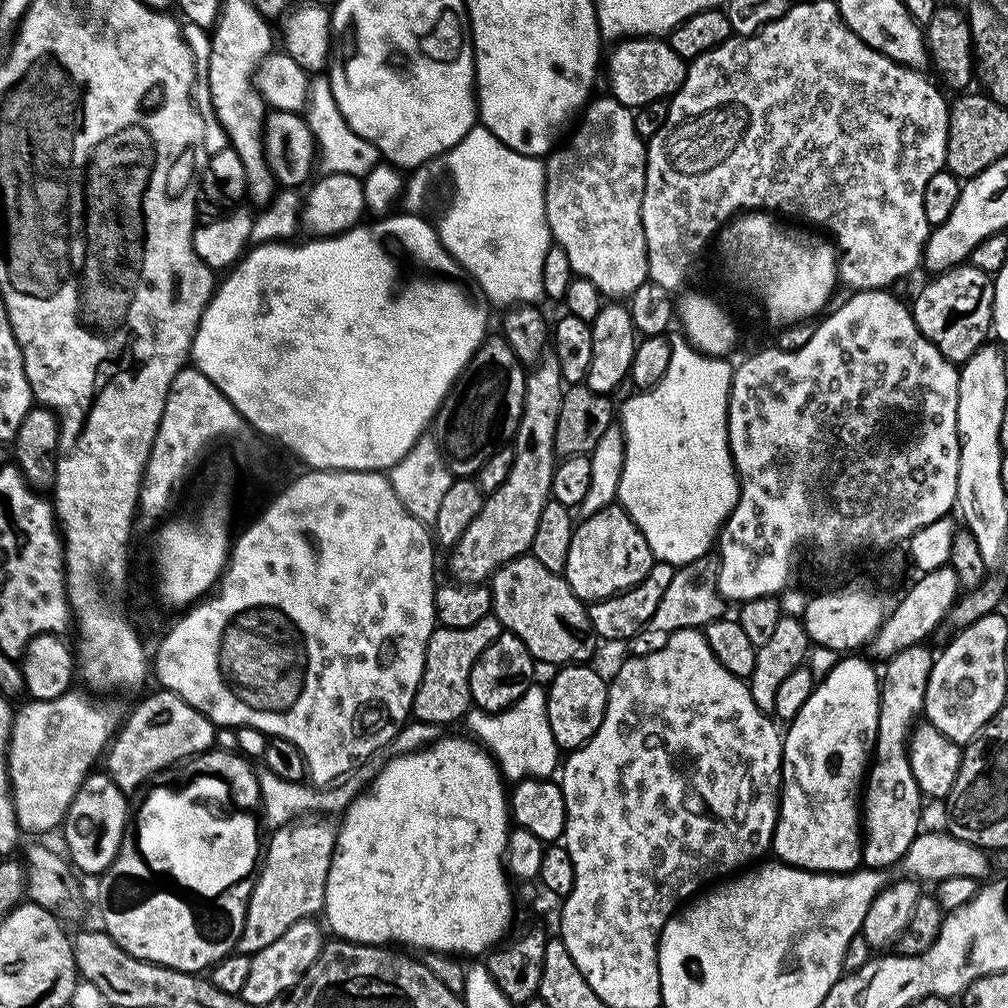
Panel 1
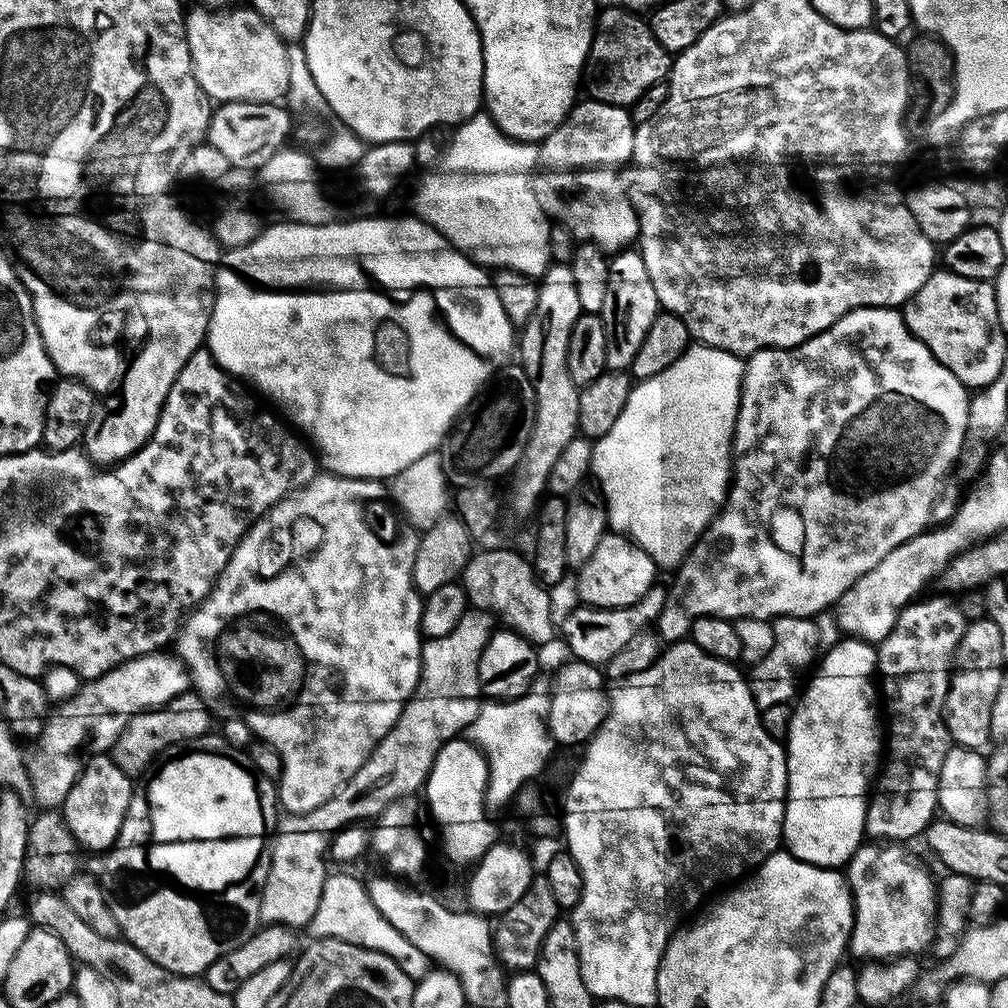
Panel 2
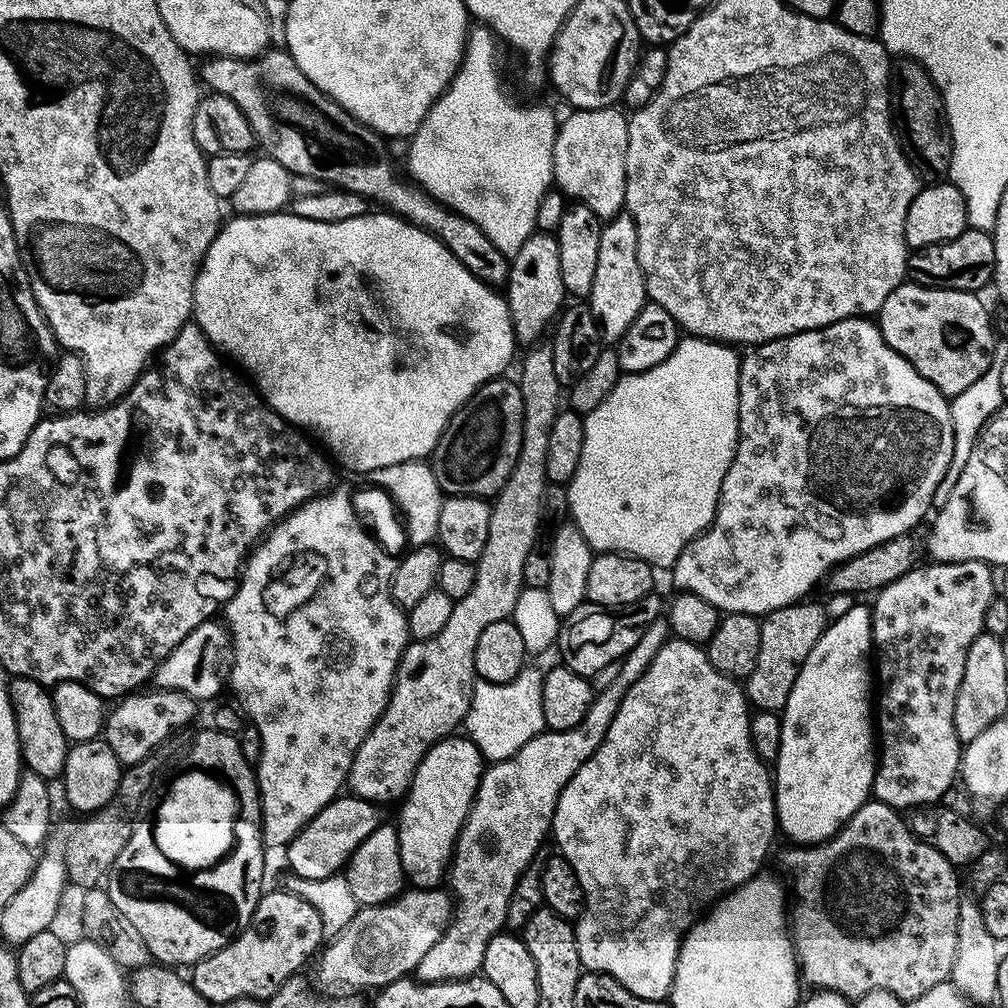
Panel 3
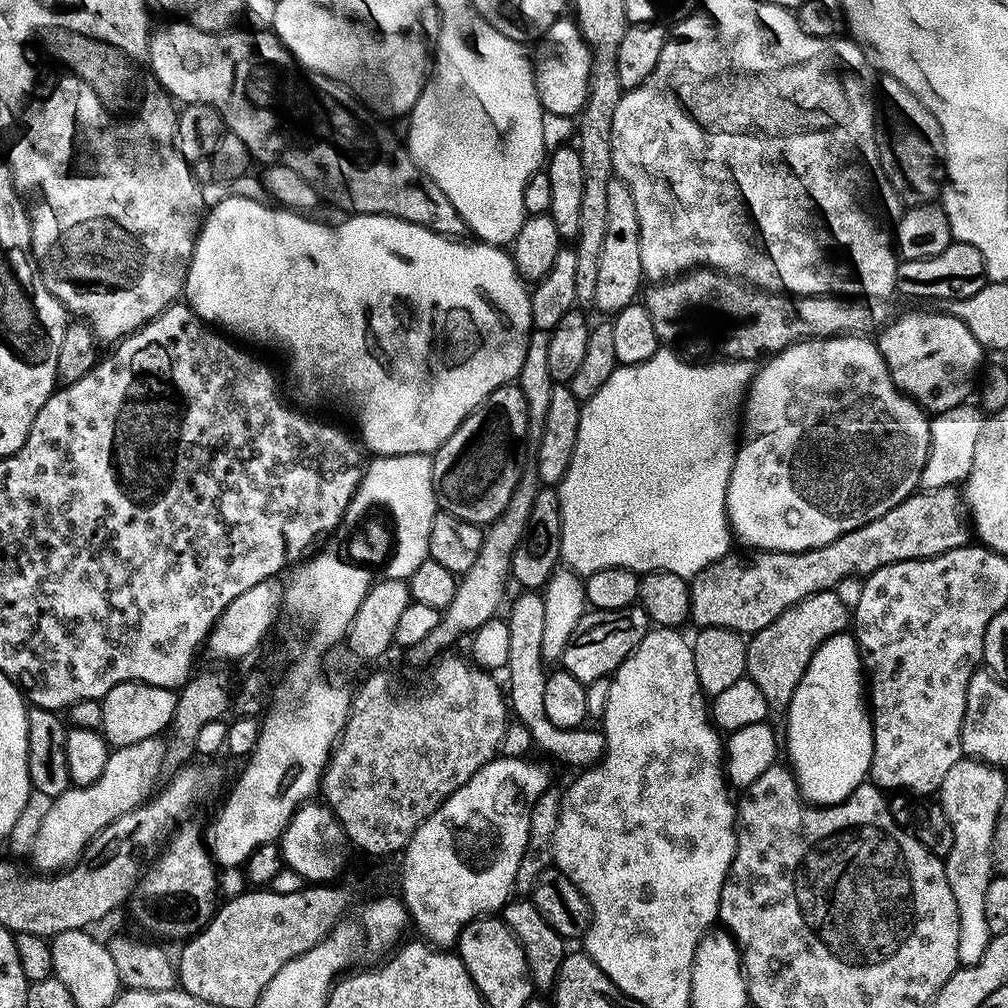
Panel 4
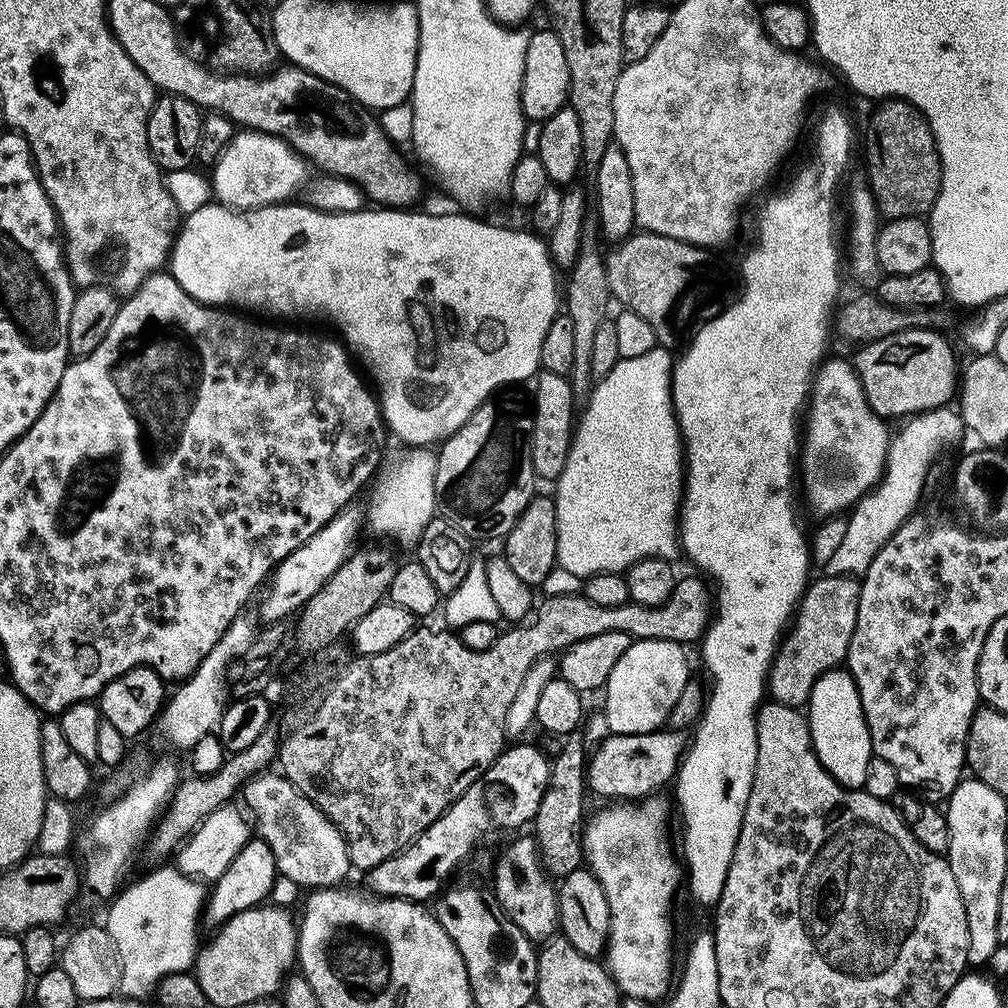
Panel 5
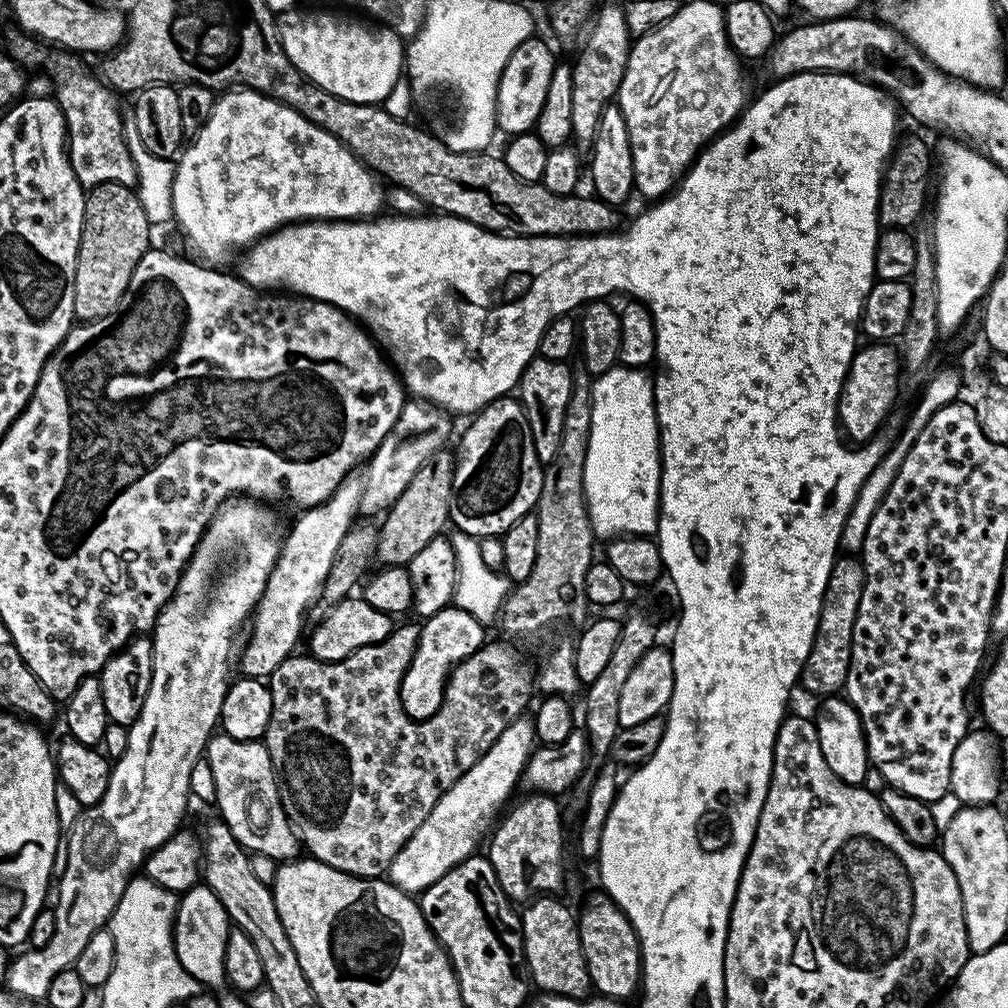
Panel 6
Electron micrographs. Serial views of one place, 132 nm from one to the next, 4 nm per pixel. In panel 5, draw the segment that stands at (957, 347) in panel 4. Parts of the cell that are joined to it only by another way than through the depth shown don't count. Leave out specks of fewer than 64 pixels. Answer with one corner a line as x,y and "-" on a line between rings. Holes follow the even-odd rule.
907,328
898,334
890,334
881,340
875,340
863,345
854,359
856,377
860,379
860,385
864,391
866,402
872,407
872,411
881,418
888,416
911,417
913,414
929,412
935,408
943,408
948,400
958,392
958,364
956,368
956,356
952,353
952,344
932,328

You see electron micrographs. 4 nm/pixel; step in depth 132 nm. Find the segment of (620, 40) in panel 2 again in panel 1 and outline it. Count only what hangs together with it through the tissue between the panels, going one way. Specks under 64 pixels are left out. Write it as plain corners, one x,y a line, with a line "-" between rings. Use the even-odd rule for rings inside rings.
625,38
615,45
612,53
607,53
606,68
608,64
608,84
612,87
611,95
618,103
633,110
652,104
656,100
670,98
682,86
682,82
688,73
688,64
668,45
664,38

